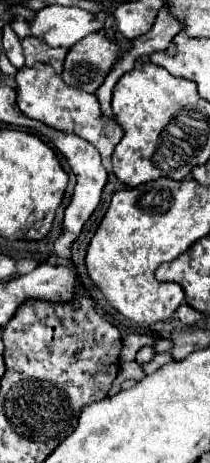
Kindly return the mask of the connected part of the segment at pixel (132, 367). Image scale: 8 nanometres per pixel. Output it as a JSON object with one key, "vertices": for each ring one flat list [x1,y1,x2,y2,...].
{"vertices":[[131,361,131,363,121,363,121,371,119,371,119,375,117,375,117,379,115,379,115,383,113,383,109,395,115,395,125,379,141,381,141,379,145,379,145,373,143,373,143,369,141,369,135,361]]}

